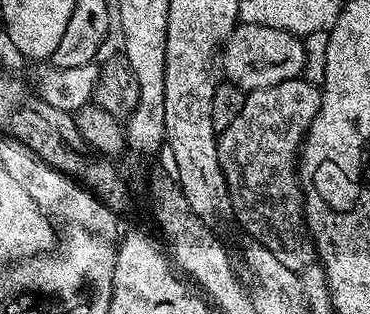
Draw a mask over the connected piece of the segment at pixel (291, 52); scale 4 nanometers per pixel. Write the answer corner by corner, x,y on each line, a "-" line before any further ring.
240,23
224,42
218,63
222,68
222,75
224,67
223,78
247,93
278,85
282,81
301,78
306,65
306,49
303,38
286,29
270,29
270,25

